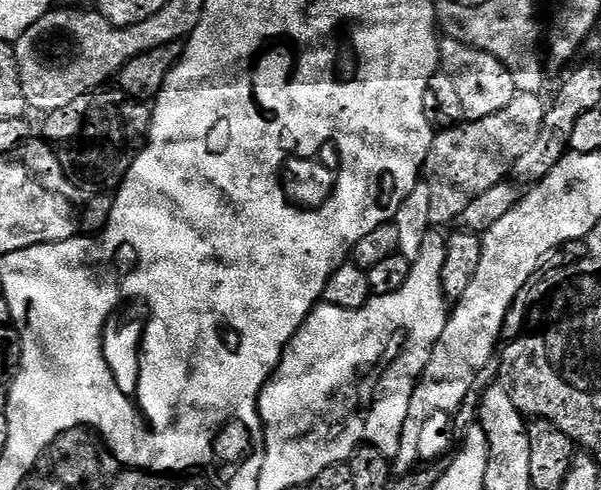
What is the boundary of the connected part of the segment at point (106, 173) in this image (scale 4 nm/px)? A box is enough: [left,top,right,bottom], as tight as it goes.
[43,86,152,190]

